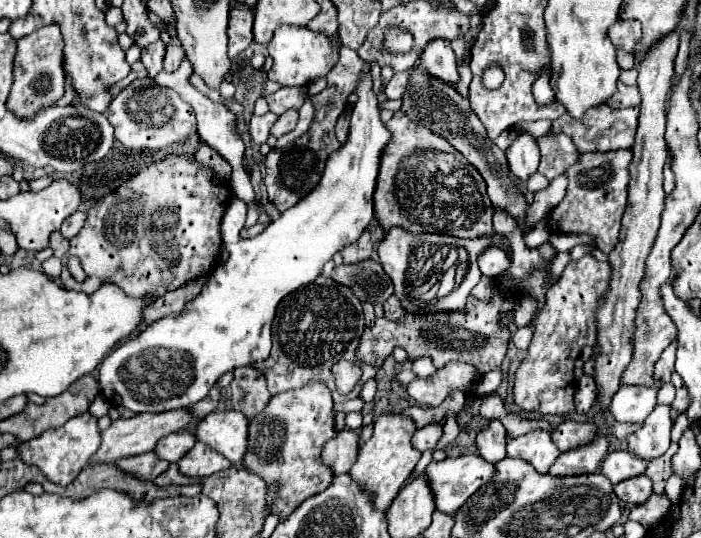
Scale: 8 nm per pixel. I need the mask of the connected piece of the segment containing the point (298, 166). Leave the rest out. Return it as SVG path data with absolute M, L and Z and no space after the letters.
M347 47L339 49L339 61L337 65L329 71L327 77L327 87L317 93L311 95L311 103L315 107L315 117L313 123L309 127L309 131L301 137L297 137L293 143L289 143L287 147L279 149L279 151L271 151L267 155L265 167L267 167L267 177L265 177L265 191L267 191L267 201L279 211L287 211L289 207L297 205L297 201L301 201L305 195L309 195L309 191L315 189L317 181L321 179L321 173L325 169L325 161L327 157L339 149L339 141L335 137L335 123L337 117L343 113L347 97L355 91L355 83L361 77L361 73L369 71L371 65L361 61L361 57Z

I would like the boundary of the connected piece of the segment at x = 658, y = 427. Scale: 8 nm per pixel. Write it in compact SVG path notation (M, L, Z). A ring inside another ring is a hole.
M657 405L653 413L645 419L643 427L637 429L627 437L629 451L645 461L653 461L661 457L669 449L669 433L671 433L671 407L669 405Z

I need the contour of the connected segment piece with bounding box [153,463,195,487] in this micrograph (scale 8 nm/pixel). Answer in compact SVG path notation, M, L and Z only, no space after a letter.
M173 463L173 465L169 465L169 469L167 469L163 475L159 475L153 483L155 483L157 487L167 487L167 485L187 485L187 483L195 483L195 479L181 475L181 473L177 471L177 465Z

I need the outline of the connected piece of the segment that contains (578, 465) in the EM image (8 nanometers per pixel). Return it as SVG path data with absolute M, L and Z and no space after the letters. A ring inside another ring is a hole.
M597 435L589 445L581 445L577 449L569 449L557 457L557 461L551 465L549 473L557 477L565 475L583 475L583 473L595 473L609 449L607 435Z

